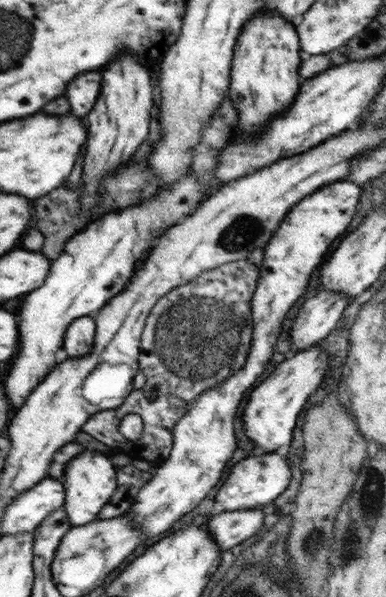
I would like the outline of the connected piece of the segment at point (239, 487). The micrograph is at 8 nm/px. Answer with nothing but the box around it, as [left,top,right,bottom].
[214,450,291,512]

